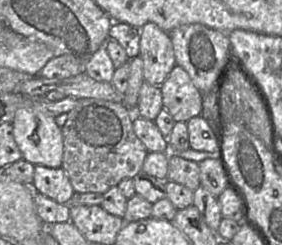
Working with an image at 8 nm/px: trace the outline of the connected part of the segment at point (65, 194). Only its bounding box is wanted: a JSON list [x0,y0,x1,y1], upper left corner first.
[31,165,75,205]

